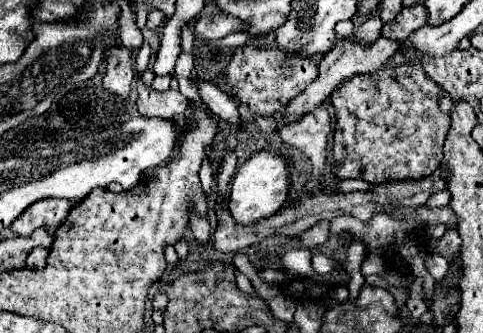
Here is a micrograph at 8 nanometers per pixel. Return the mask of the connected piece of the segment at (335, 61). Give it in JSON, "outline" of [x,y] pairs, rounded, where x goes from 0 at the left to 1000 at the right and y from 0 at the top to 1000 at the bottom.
{"outline":[[[712,117],[700,123],[696,141],[692,141],[683,159],[675,159],[671,177],[663,183],[663,195],[658,195],[663,225],[654,231],[654,243],[646,243],[646,249],[629,267],[629,279],[617,285],[617,291],[592,321],[592,369],[605,369],[605,363],[621,357],[629,339],[642,339],[642,333],[650,333],[654,321],[663,321],[667,303],[675,303],[675,297],[687,285],[687,273],[692,273],[700,255],[708,255],[712,243],[720,243],[729,225],[737,225],[737,219],[778,219],[778,213],[787,213],[828,147],[832,147],[832,129],[816,123],[816,141],[807,141],[807,159],[762,159],[758,141],[733,141],[729,129],[720,129],[720,123],[712,123]]]}

